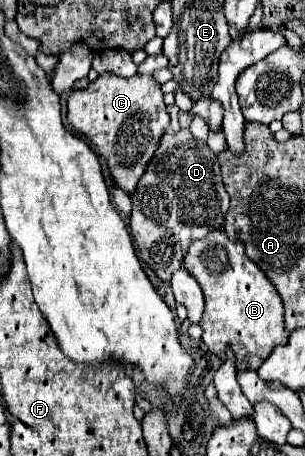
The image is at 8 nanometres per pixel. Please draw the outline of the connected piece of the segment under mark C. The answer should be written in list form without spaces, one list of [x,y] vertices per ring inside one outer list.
[[[104,73],[84,91],[70,93],[66,115],[70,127],[94,143],[98,153],[108,163],[114,185],[124,189],[128,195],[134,193],[134,185],[138,185],[142,171],[146,171],[146,163],[154,157],[154,151],[170,125],[164,93],[150,75],[134,75],[124,79]]]

